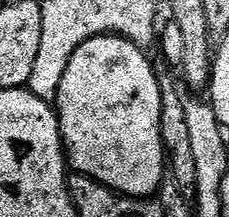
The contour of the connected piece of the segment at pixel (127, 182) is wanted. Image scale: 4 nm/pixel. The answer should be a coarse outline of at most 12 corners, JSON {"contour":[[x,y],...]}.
{"contour":[[123,36],[70,54],[57,100],[76,174],[160,192],[163,89]]}

